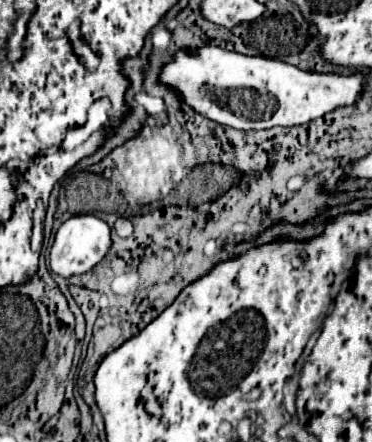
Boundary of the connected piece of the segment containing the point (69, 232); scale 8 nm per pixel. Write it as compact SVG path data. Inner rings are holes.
M73 215L59 227L59 231L55 235L55 243L51 247L51 257L49 257L51 271L61 277L67 277L67 279L73 275L79 275L79 273L87 273L105 257L105 253L111 245L109 233L111 233L111 227L105 221L101 221L93 215Z

